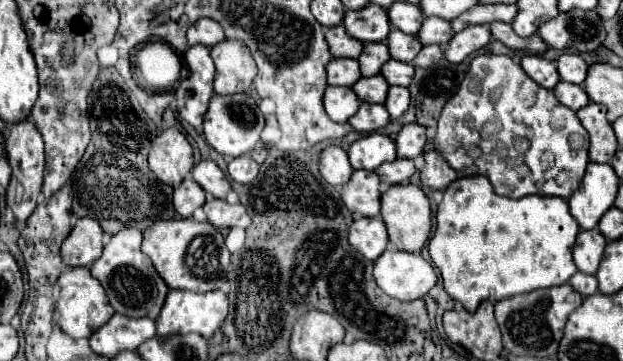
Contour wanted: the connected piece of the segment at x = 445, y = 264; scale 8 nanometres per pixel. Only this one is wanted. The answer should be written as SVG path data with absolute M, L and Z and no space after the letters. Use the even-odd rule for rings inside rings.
M463 177L443 191L443 201L437 209L437 229L429 241L429 255L441 271L445 291L455 301L461 301L467 311L475 311L485 299L497 303L535 289L565 285L577 271L573 263L577 233L579 225L571 217L567 201L561 197L525 195L521 199L509 199L497 195L487 177Z

